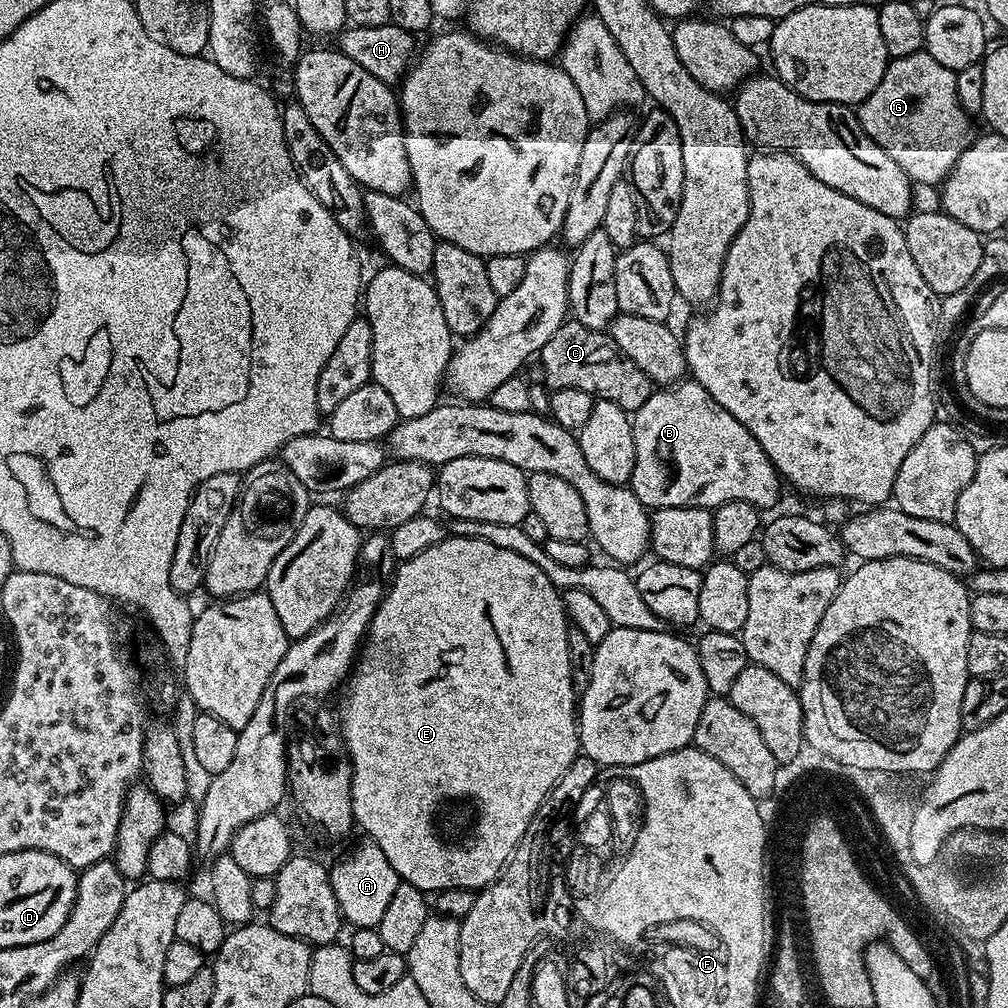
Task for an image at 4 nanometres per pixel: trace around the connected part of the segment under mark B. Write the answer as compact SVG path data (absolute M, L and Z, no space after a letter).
M688 378L679 384L661 387L632 416L634 434L634 470L630 487L645 508L707 508L715 510L721 504L750 502L761 510L772 508L780 500L782 477L771 458L758 446L754 434L730 414L722 410L701 384Z

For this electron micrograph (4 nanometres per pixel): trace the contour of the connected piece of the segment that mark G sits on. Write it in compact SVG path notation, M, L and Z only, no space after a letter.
M923 50L895 57L882 74L882 82L858 106L858 115L862 130L917 185L943 185L974 136L973 121L958 102L956 73L942 66L942 62L934 62Z

